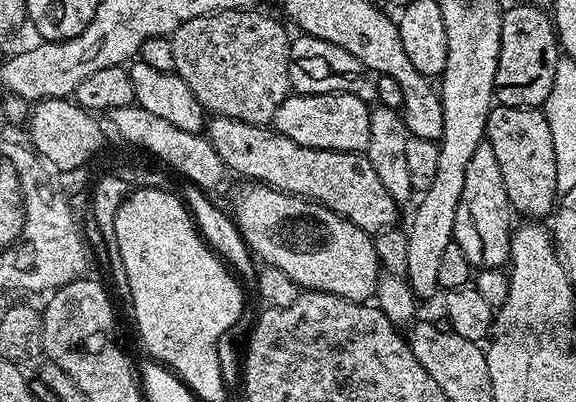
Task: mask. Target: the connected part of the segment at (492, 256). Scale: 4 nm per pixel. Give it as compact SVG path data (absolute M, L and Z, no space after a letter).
M483 143L474 150L466 165L466 179L462 185L462 198L458 198L458 214L454 214L453 241L466 254L473 269L503 269L512 254L514 209L508 200L506 186L502 186L502 170L494 158L494 146Z

